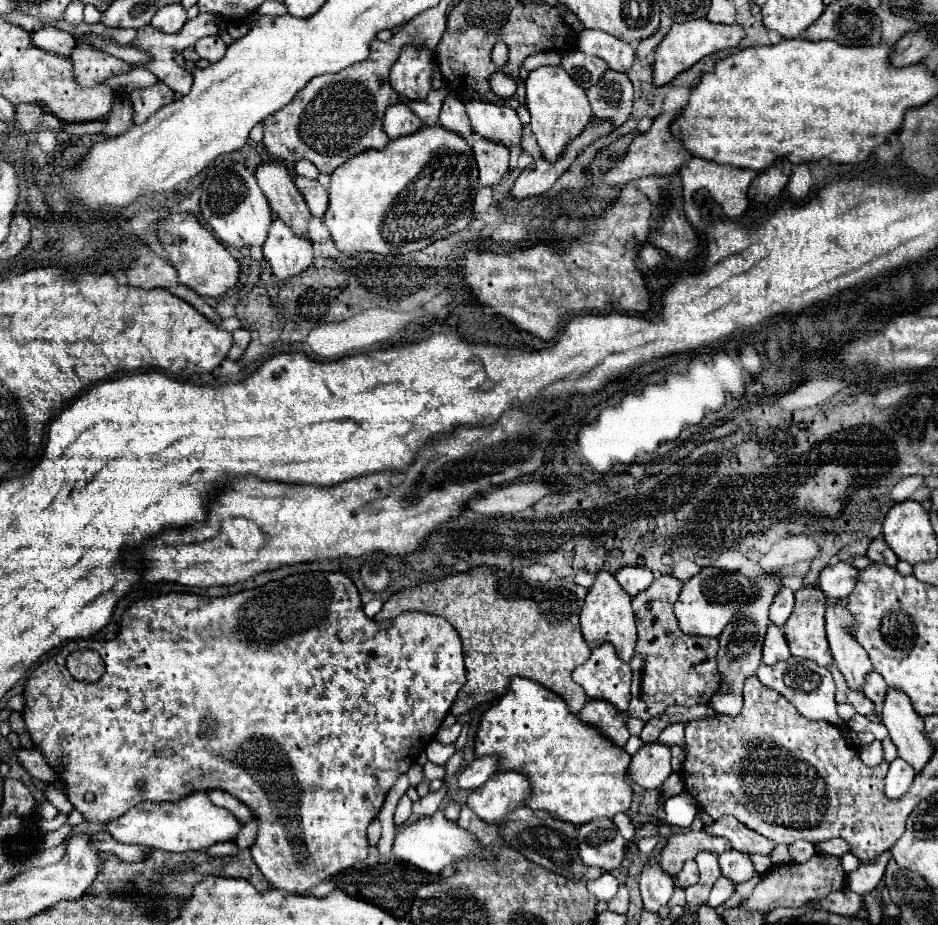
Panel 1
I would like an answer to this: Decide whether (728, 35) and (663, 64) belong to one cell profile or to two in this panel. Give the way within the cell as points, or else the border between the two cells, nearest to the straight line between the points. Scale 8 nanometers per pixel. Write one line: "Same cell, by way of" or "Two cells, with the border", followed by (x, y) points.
Same cell, by way of (691, 54)

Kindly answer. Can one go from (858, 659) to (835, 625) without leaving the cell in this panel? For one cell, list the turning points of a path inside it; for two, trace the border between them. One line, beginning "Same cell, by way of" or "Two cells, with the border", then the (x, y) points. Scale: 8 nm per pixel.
Same cell, by way of (846, 642)

